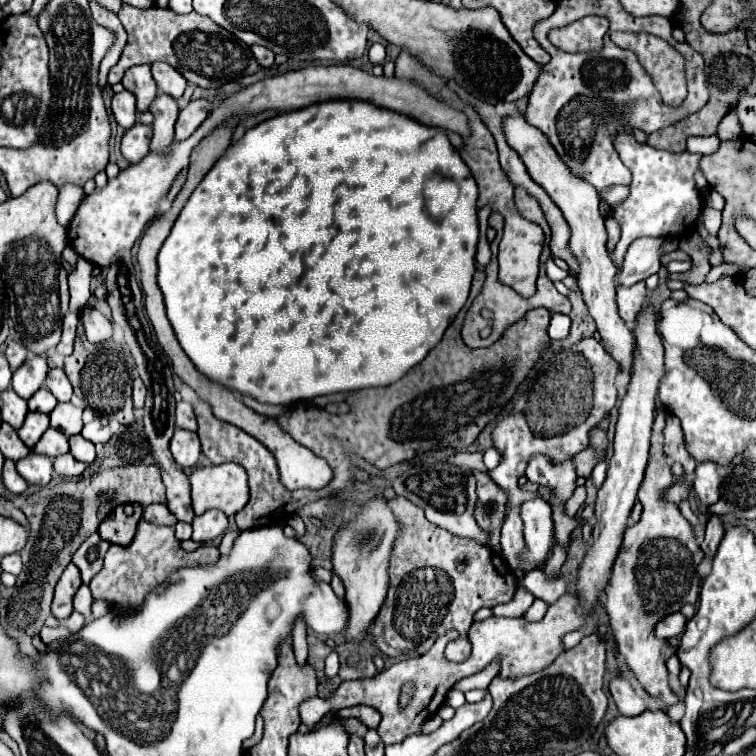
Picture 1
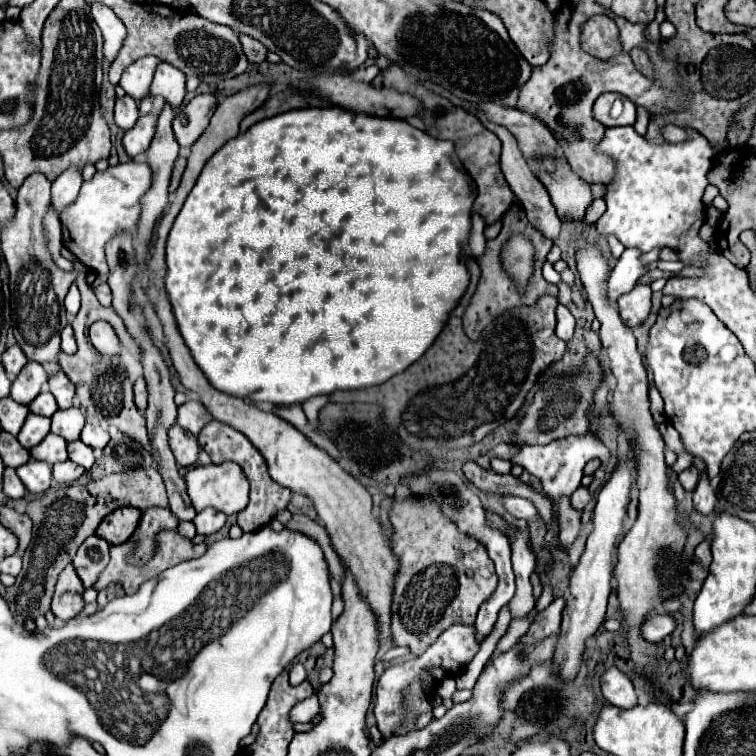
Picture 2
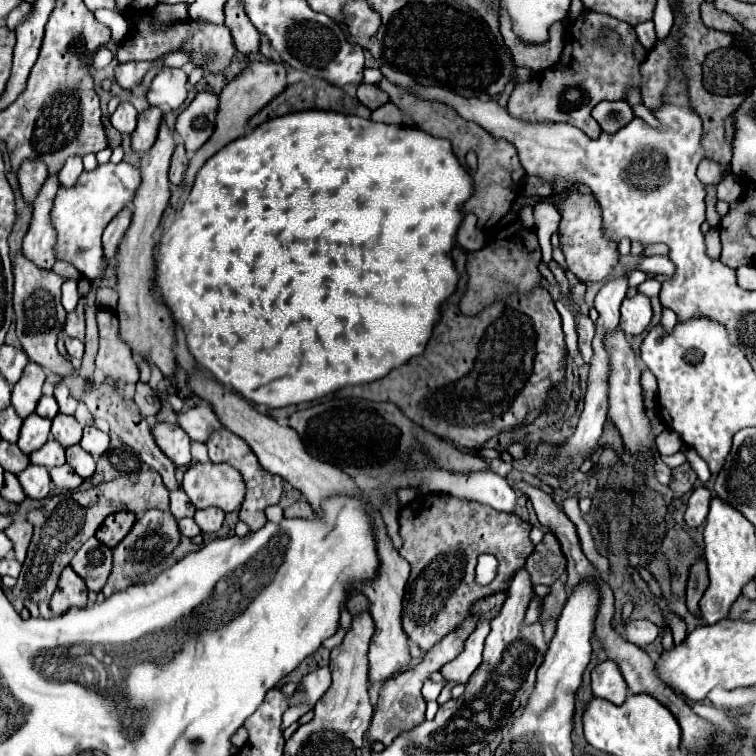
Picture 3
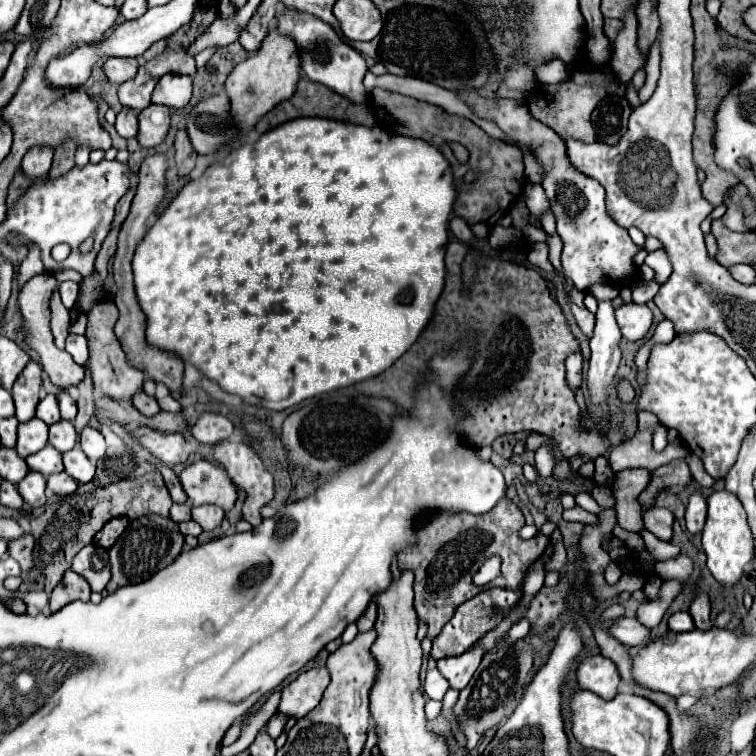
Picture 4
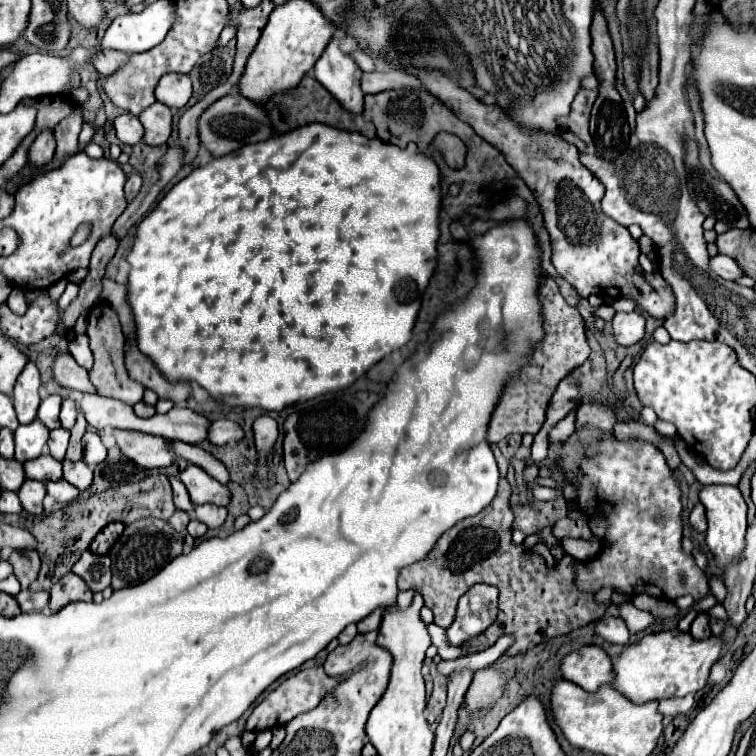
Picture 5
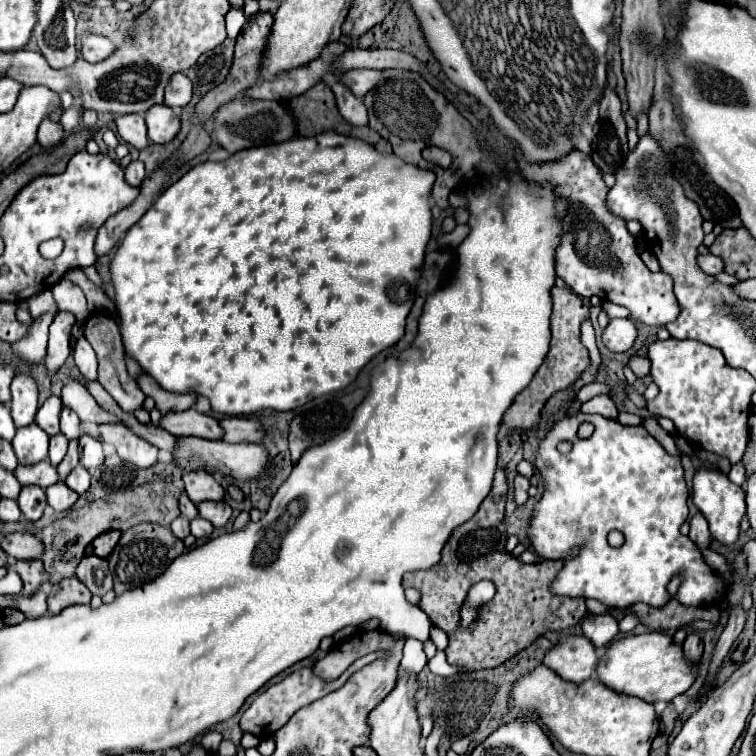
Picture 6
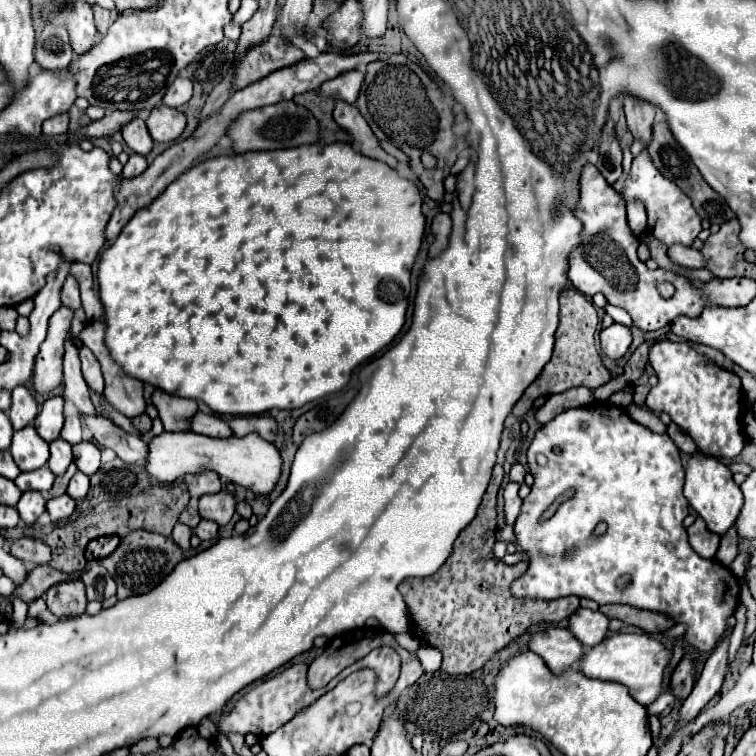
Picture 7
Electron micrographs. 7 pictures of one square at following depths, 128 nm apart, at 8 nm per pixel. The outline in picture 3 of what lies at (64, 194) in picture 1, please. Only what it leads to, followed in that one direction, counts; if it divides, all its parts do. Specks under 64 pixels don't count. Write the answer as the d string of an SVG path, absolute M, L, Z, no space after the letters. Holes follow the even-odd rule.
M72 156L66 160L64 168L58 172L58 180L60 180L60 186L74 186L78 176L82 174L82 158L80 156Z

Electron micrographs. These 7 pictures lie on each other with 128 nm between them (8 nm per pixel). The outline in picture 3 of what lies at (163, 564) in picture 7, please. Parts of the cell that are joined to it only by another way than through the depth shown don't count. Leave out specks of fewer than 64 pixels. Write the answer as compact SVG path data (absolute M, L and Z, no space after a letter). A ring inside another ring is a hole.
M148 510L140 520L136 520L130 534L114 548L114 568L106 586L102 588L102 594L108 598L114 592L122 592L130 584L134 584L136 576L148 572L152 566L160 564L166 556L170 556L172 550L178 546L178 542L180 542L180 532L178 532L178 524L172 512Z

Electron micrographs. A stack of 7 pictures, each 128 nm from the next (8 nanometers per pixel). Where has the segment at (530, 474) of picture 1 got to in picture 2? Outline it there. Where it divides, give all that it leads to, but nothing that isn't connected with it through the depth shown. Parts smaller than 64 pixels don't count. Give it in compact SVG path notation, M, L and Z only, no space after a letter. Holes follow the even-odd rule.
M590 432L586 436L568 436L568 438L562 438L562 440L556 440L548 446L522 446L520 452L516 456L510 458L512 464L518 464L522 466L524 470L528 470L532 476L536 476L540 482L542 482L542 488L544 488L544 494L552 500L552 506L554 506L554 514L552 514L552 526L548 528L545 536L545 541L548 543L555 542L558 532L560 532L560 520L558 520L558 504L562 498L570 498L578 486L580 486L580 480L582 480L582 468L586 466L588 460L592 458L598 458L600 454L610 454L606 450L606 446L596 440Z

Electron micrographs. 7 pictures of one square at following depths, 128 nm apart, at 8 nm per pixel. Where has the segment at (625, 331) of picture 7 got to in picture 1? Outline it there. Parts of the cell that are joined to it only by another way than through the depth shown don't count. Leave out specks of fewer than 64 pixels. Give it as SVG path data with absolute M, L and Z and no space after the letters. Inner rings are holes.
M638 282L634 286L618 286L618 312L622 320L632 322L646 304L646 298L648 298L648 288L644 282Z

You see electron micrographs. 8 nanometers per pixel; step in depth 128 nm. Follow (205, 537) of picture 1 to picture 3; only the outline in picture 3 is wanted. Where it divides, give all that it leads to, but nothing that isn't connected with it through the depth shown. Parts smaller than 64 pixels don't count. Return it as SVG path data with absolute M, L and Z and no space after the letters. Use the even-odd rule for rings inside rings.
M220 508L196 510L194 520L196 520L196 524L200 526L202 532L216 532L216 530L220 530L220 526L224 522L224 512Z

